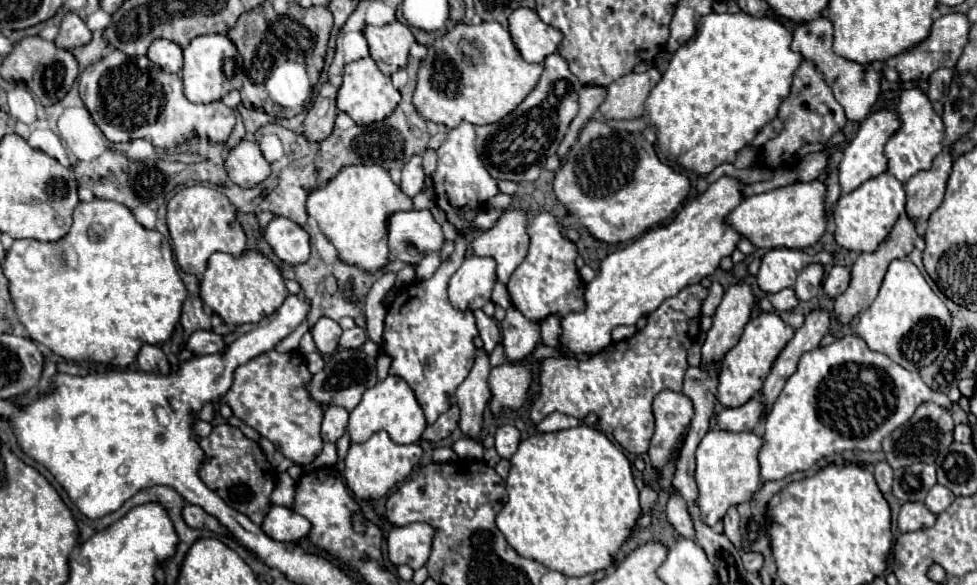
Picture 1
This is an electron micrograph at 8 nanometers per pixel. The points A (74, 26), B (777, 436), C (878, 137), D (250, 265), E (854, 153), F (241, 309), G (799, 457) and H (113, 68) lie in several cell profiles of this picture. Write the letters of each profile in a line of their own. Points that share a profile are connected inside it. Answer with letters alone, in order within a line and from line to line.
A
B G
C E
D F
H

